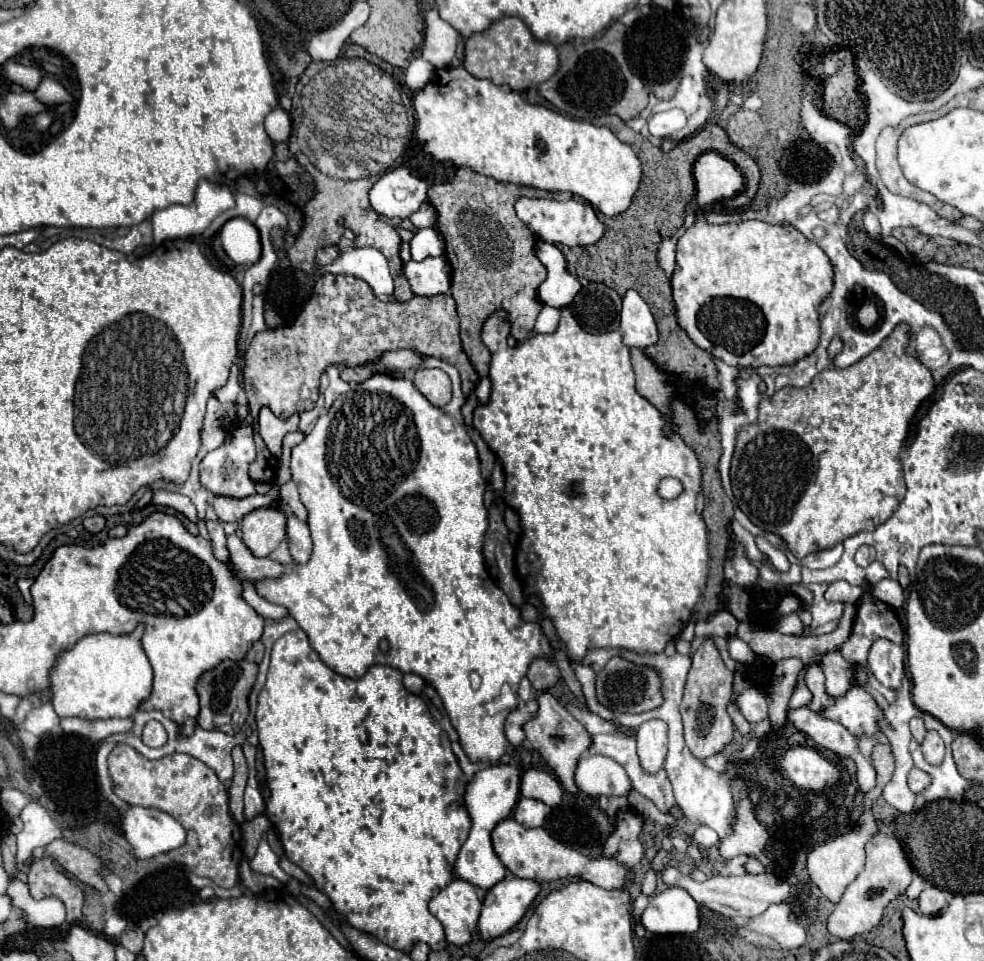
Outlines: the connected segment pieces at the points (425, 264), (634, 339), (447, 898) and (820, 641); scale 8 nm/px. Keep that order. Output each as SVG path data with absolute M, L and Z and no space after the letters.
M428 257L420 263L404 263L404 275L412 285L414 295L432 297L450 291L450 265L446 257Z
M628 289L622 303L624 305L620 313L620 331L622 331L624 345L638 347L638 349L654 345L658 341L656 323L640 293Z
M454 879L430 901L430 913L442 923L448 943L468 943L476 931L480 915L476 887L464 879Z
M846 603L844 605L844 613L838 619L838 627L834 631L830 631L826 635L806 635L806 637L782 635L774 627L758 627L758 625L752 625L748 621L742 621L740 627L738 627L738 637L744 639L752 647L752 651L756 655L764 655L764 657L768 657L772 661L778 661L778 659L784 659L784 657L800 657L804 665L810 665L810 663L820 663L822 655L826 655L830 651L838 651L846 643L846 639L850 637L854 615L856 615L856 607L850 605L850 603Z

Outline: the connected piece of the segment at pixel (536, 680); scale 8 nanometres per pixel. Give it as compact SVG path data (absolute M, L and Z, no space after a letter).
M536 659L530 665L526 677L530 679L530 683L532 683L532 687L536 691L544 691L544 689L552 687L560 679L560 671L558 671L558 667L550 667L548 659Z

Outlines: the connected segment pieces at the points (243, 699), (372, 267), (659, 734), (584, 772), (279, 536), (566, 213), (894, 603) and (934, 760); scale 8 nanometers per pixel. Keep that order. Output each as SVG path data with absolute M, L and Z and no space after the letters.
M224 661L214 671L208 671L202 675L198 683L198 695L200 695L200 715L198 725L202 729L220 729L228 735L236 735L248 717L248 695L252 691L252 685L258 675L258 665L250 661Z
M342 237L342 241L338 245L342 249L342 255L334 263L320 267L318 275L322 275L322 273L354 275L354 277L368 281L368 285L374 289L376 295L394 293L394 283L392 283L392 277L388 271L388 263L378 249L372 249L372 247L354 249L352 241L348 241L346 237Z
M652 719L640 725L638 735L638 757L646 773L658 773L666 761L666 725L660 719Z
M582 755L576 765L576 787L584 795L628 795L630 781L626 771L606 755Z
M280 499L272 507L254 509L240 521L242 541L256 557L268 557L286 539L286 511L288 507Z
M522 197L516 201L516 213L538 239L548 241L548 243L562 243L568 247L576 247L576 245L584 247L584 245L596 243L604 233L604 225L596 217L592 205L580 203L576 199L556 201L556 199L526 199L526 197Z
M882 579L880 583L876 583L872 589L872 595L878 597L880 601L888 603L894 609L902 609L902 605L906 601L904 589L900 587L898 581L892 581L892 579Z
M928 731L922 741L922 753L924 759L932 765L940 765L944 759L944 741L938 735L938 731Z

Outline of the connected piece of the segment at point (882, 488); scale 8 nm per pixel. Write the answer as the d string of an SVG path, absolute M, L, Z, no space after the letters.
M898 325L894 329L894 333L882 343L880 349L872 351L870 355L866 355L858 363L854 363L854 365L850 365L846 369L828 367L828 369L820 371L812 379L812 383L808 387L802 387L802 389L784 387L784 389L776 391L774 393L776 397L772 395L768 401L760 403L760 421L754 427L748 425L748 427L740 429L738 439L736 439L736 451L734 451L734 457L732 457L732 471L730 471L732 491L734 491L734 497L736 497L736 503L750 517L750 521L754 525L758 525L762 531L782 537L782 541L794 553L794 557L804 559L810 553L824 551L824 549L830 549L836 543L842 543L850 535L856 535L860 531L874 531L878 525L882 525L884 521L888 521L892 517L892 513L898 509L900 501L904 499L906 485L904 485L904 477L902 477L904 473L902 473L902 461L900 461L902 441L906 437L906 429L908 429L910 419L914 417L918 405L934 389L934 379L932 379L930 371L918 359L906 355L906 351L904 351L906 343L908 343L908 327L906 325Z

